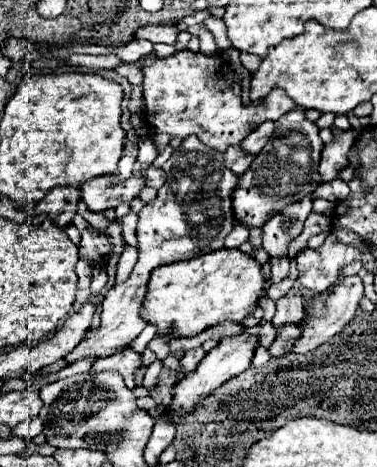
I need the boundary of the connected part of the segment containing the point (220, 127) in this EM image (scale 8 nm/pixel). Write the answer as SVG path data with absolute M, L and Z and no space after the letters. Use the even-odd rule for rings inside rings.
M181 51L167 59L157 59L155 55L149 55L139 61L143 65L143 99L145 99L145 121L153 131L153 141L159 151L163 151L173 137L199 137L201 143L215 151L225 151L231 145L239 145L251 131L255 131L265 121L277 121L281 115L285 115L289 109L295 109L293 101L289 101L287 93L281 93L281 89L273 89L273 93L263 99L261 105L243 105L241 103L241 85L237 81L239 75L225 63L221 63L219 55L203 55L203 53L191 53ZM221 81L235 81L235 85L229 85L223 89Z

